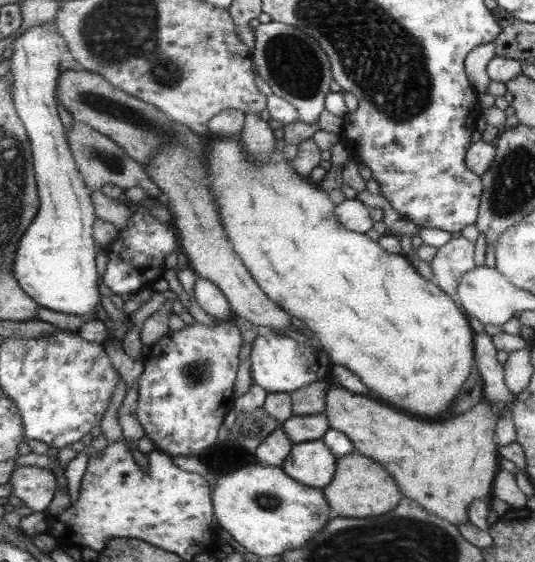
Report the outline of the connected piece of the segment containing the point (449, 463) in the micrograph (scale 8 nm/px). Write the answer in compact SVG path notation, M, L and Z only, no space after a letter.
M327 377L324 380L326 392L324 392L324 414L329 424L329 429L341 431L353 444L353 451L370 458L374 463L393 476L402 497L412 499L420 504L430 514L436 514L438 518L446 522L464 524L468 520L469 506L473 501L486 499L490 496L494 474L498 472L496 460L496 444L492 440L494 436L494 415L496 411L486 402L486 398L480 400L462 414L451 416L448 420L418 422L411 418L410 414L390 407L372 397L354 394L345 387L338 386Z

